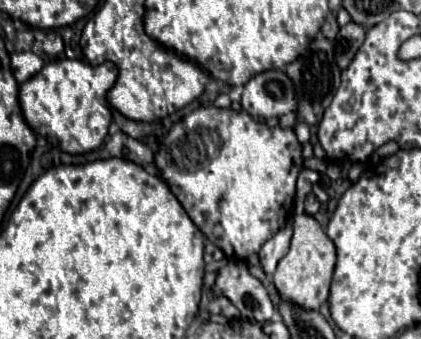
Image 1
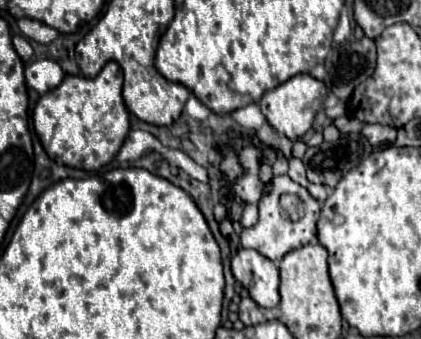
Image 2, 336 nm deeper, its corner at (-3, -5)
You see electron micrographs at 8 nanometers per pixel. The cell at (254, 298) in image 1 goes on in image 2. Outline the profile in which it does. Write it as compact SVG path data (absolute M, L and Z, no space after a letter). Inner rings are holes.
M242 248L232 256L232 274L248 290L250 298L262 308L278 308L278 266L262 258L256 250Z

